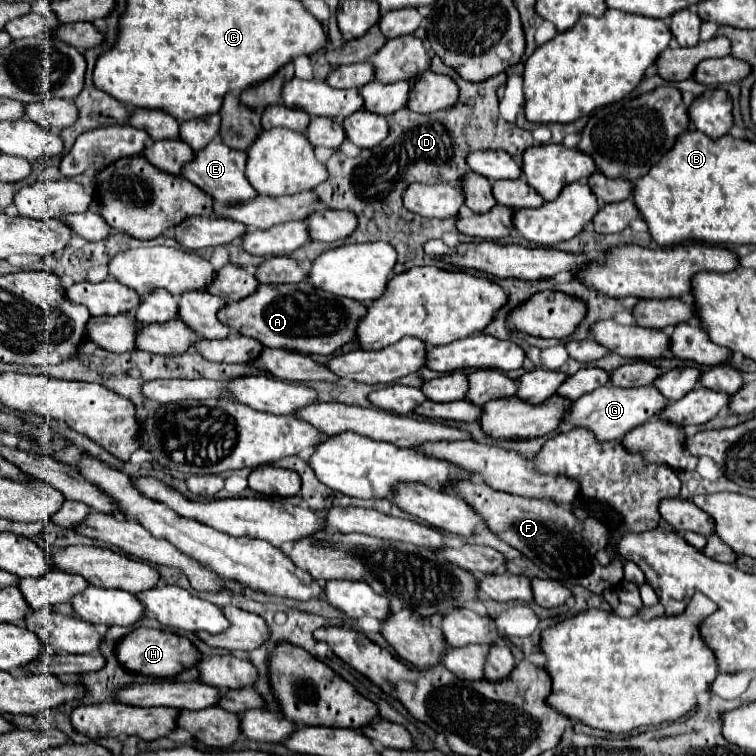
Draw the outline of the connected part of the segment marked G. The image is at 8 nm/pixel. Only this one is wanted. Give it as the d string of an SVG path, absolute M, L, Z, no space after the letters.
M601 386L579 400L575 400L569 410L565 412L561 424L569 424L573 428L587 428L595 434L597 442L609 442L609 440L621 440L623 434L627 434L631 428L643 424L651 416L659 414L665 408L665 398L659 394L653 386L641 386L641 388L615 388L615 386Z

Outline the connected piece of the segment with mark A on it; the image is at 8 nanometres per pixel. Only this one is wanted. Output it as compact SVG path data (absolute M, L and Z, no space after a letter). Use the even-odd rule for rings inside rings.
M311 282L261 284L253 296L237 302L227 302L227 306L219 312L219 320L231 330L259 340L267 348L329 356L355 340L359 320L365 312L365 304L327 294L325 290L315 290Z

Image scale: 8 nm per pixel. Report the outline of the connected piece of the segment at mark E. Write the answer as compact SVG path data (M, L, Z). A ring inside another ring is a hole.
M221 140L211 142L205 150L195 154L195 160L189 162L183 168L183 178L187 178L189 182L193 182L195 186L199 186L201 190L205 190L215 202L223 204L223 206L233 206L233 204L243 204L249 202L249 198L257 198L257 190L247 182L245 176L245 152L241 150L231 150L229 146L225 146Z

